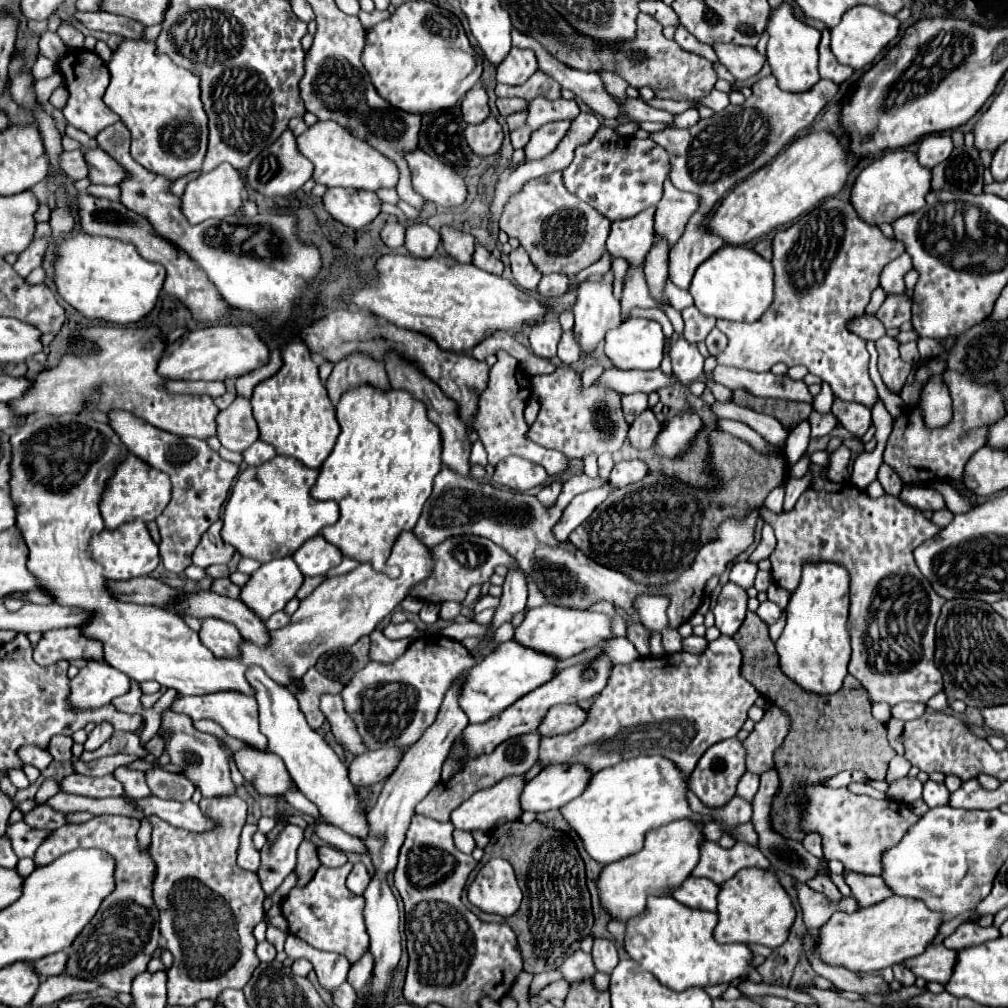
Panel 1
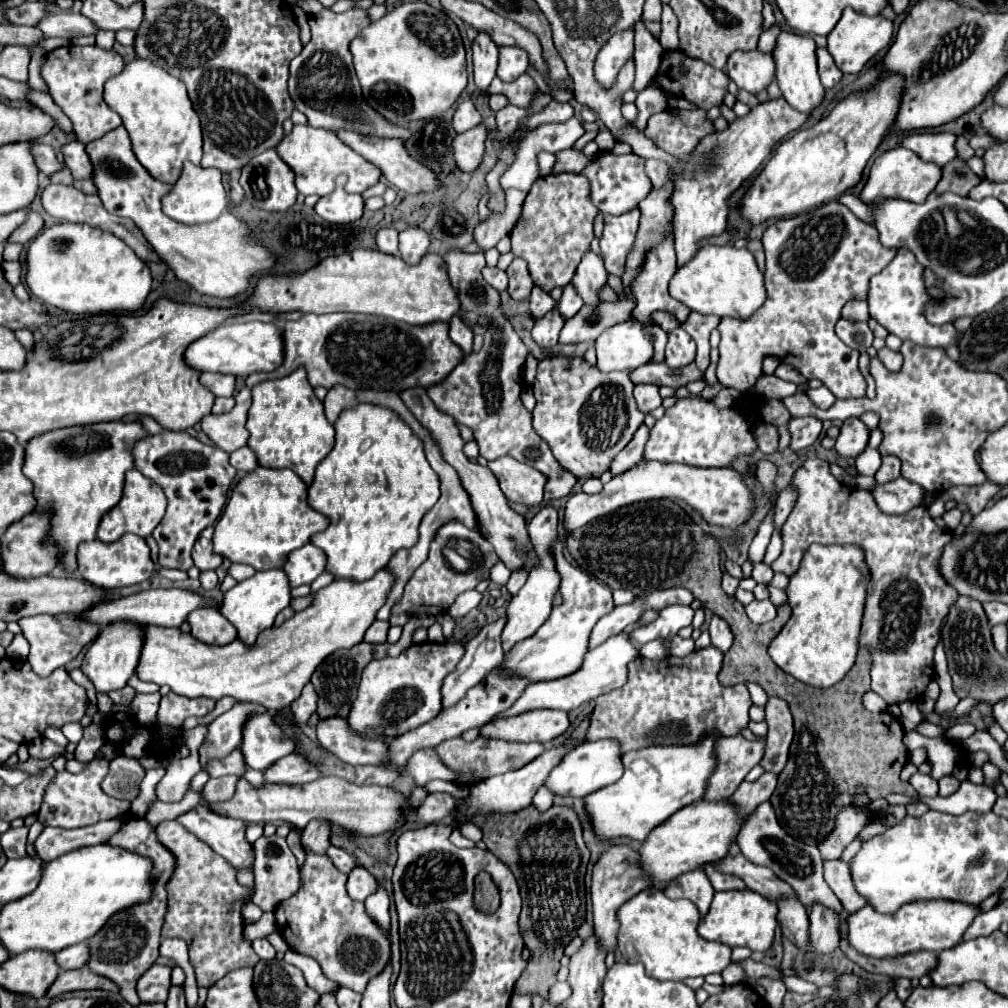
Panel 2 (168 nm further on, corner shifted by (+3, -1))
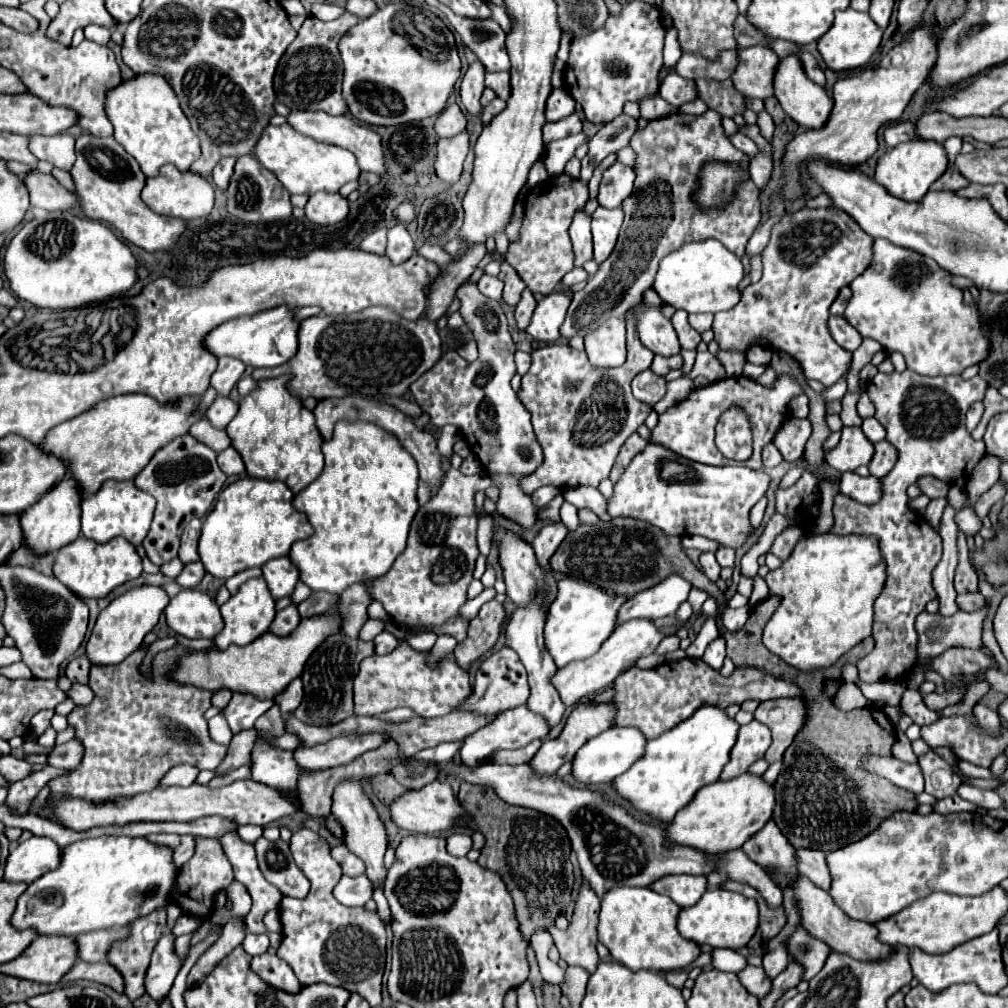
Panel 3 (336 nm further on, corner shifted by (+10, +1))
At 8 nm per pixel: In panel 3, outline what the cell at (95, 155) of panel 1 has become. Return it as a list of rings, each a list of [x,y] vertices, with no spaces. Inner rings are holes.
[[[69,134],[31,136],[29,150],[39,158],[51,162],[55,168],[69,170],[75,162],[75,138]]]

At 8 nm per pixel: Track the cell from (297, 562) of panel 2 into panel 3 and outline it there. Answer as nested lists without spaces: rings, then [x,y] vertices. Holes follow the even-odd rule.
[[[289,556],[273,558],[261,570],[275,600],[293,594],[295,584],[299,582],[299,570]]]

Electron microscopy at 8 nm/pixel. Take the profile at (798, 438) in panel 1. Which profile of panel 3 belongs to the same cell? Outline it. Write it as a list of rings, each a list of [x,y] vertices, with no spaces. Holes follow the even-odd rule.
[[[839,380],[837,384],[825,388],[825,390],[821,392],[821,396],[825,398],[825,402],[831,402],[831,400],[841,400],[845,392],[847,392],[847,382],[845,382],[845,380]]]

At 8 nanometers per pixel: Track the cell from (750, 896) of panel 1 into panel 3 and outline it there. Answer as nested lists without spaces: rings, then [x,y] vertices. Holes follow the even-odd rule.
[[[711,888],[705,892],[705,896],[689,910],[681,910],[679,914],[679,932],[681,936],[697,942],[697,944],[709,944],[713,948],[731,948],[739,950],[749,944],[753,934],[759,928],[759,906],[757,900],[745,898],[737,892],[727,892],[721,888]],[[735,942],[747,942],[747,944],[735,944]]]

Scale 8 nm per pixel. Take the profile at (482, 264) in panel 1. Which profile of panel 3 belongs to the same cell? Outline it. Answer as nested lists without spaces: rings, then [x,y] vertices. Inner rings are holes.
[[[483,274],[483,276],[479,278],[477,286],[479,286],[479,290],[481,290],[485,296],[489,296],[489,298],[493,298],[493,300],[501,300],[503,282],[501,282],[497,276],[489,276],[489,274]]]

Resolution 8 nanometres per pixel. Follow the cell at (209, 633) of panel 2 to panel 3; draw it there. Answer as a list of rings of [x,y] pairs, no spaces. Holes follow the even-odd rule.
[[[181,590],[169,600],[165,616],[169,628],[187,638],[213,640],[223,628],[219,606],[199,590]]]

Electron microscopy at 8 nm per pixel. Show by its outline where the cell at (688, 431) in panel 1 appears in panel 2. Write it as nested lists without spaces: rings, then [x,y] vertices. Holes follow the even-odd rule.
[[[748,392],[746,400],[732,408],[718,408],[712,400],[704,400],[700,396],[682,398],[672,408],[668,408],[666,414],[650,430],[644,458],[702,468],[720,468],[730,466],[738,456],[752,456],[756,452],[752,428],[762,420],[762,402],[764,398],[754,392]]]

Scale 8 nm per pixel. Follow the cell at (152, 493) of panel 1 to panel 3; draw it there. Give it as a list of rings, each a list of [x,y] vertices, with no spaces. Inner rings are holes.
[[[105,480],[97,496],[89,496],[81,504],[81,534],[95,542],[109,542],[117,536],[127,538],[133,546],[139,546],[151,526],[155,500],[147,492],[141,492],[133,480]]]

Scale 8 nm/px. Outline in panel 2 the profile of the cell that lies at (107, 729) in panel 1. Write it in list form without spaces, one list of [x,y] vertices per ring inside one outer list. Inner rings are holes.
[[[90,724],[88,728],[84,728],[84,736],[82,736],[82,740],[78,742],[78,746],[74,750],[74,758],[78,762],[88,764],[104,744],[106,744],[106,736],[104,736],[102,728]]]

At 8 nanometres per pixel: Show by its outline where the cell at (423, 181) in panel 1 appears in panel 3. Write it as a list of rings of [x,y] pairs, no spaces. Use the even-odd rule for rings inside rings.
[[[293,110],[289,114],[287,122],[295,130],[299,130],[299,132],[315,138],[315,140],[347,148],[349,152],[355,154],[357,164],[359,164],[359,168],[363,172],[373,172],[373,174],[383,176],[383,178],[387,176],[387,166],[385,166],[385,154],[383,154],[383,146],[381,146],[381,136],[379,136],[379,132],[371,130],[367,124],[363,124],[363,122],[351,118],[351,116],[329,116],[325,112],[301,112],[301,110]]]

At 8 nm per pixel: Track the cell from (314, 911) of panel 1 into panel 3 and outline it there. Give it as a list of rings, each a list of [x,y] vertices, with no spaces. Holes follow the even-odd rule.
[[[301,828],[291,836],[291,854],[295,864],[301,868],[301,872],[307,876],[311,882],[311,890],[303,900],[297,898],[283,898],[281,908],[279,908],[279,918],[283,926],[283,940],[277,950],[277,956],[285,960],[299,982],[303,986],[315,984],[315,982],[325,982],[331,986],[343,986],[349,992],[361,994],[371,1006],[381,1004],[381,976],[383,976],[383,966],[385,966],[385,924],[379,918],[377,912],[371,912],[367,908],[349,908],[343,906],[335,900],[333,888],[337,880],[341,878],[341,866],[329,856],[329,844],[313,830]]]

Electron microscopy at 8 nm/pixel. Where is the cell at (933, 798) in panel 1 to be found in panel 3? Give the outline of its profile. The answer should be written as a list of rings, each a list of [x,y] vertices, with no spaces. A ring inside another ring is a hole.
[[[871,756],[863,760],[865,770],[871,770],[887,780],[891,780],[895,786],[909,790],[913,794],[923,792],[923,772],[919,764],[905,764],[895,758],[885,758],[885,756]]]

